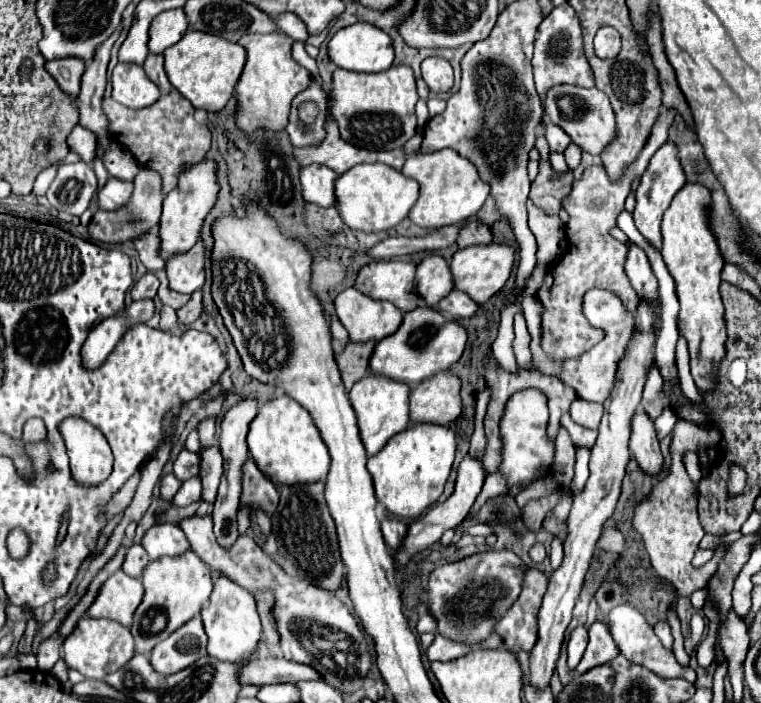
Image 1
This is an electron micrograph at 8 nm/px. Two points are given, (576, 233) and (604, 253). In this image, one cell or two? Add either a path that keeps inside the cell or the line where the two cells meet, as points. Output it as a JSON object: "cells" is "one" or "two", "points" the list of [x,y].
{"cells":"one","points":[[593,237]]}

